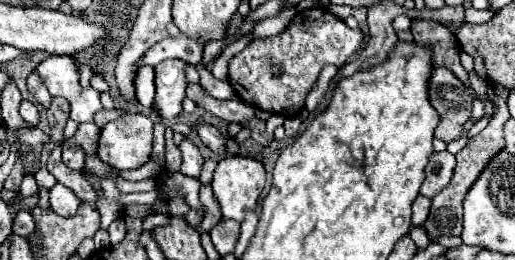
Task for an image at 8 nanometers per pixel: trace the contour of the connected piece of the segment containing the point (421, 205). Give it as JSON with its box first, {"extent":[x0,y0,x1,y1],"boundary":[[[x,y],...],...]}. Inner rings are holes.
{"extent":[413,196,431,226],"boundary":[[[417,196],[415,198],[415,202],[413,202],[413,224],[415,226],[421,226],[427,220],[429,206],[431,206],[429,198],[425,198],[425,196]]]}

